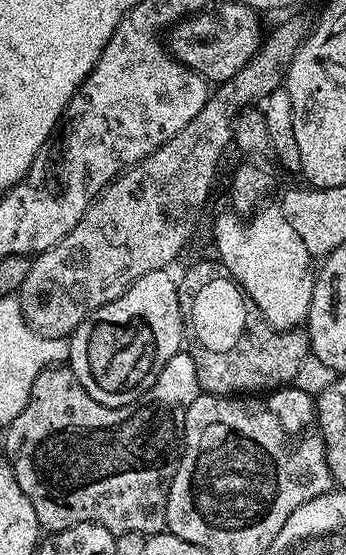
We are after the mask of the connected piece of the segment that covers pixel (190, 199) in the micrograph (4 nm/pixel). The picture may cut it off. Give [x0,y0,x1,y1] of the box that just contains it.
[17,18,313,338]

